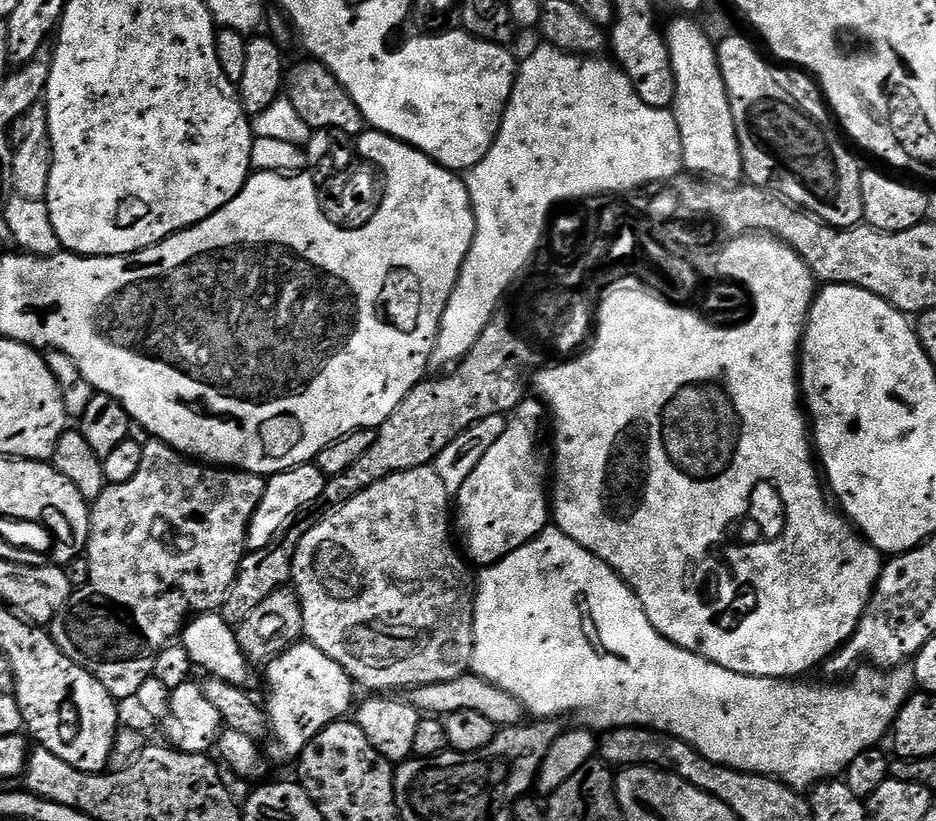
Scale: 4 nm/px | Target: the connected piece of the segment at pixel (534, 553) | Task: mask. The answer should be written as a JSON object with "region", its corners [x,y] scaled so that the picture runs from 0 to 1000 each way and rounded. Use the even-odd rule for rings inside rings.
{"region":[[[597,646],[578,648],[563,667],[549,670],[549,675],[545,675],[540,682],[533,682],[531,687],[520,688],[514,697],[517,698],[514,699],[513,708],[507,708],[506,711],[506,797],[503,817],[519,831],[541,840],[541,845],[553,850],[565,873],[599,875],[598,872],[607,872],[612,867],[625,877],[621,878],[629,888],[640,889],[642,893],[654,887],[700,887],[703,892],[729,899],[729,904],[741,909],[741,914],[759,923],[759,928],[780,933],[790,940],[826,945],[828,950],[851,962],[863,962],[881,950],[896,946],[902,937],[908,933],[908,928],[912,928],[912,923],[921,918],[921,914],[937,910],[941,905],[940,900],[950,895],[957,872],[979,838],[979,823],[970,811],[952,816],[920,811],[909,820],[905,831],[885,831],[889,833],[855,833],[859,831],[847,831],[842,826],[824,828],[817,823],[798,823],[784,816],[776,816],[737,792],[718,784],[710,775],[703,772],[703,767],[699,767],[699,762],[690,753],[686,733],[682,733],[675,715],[655,692],[647,689],[643,680],[630,675],[630,670],[618,665],[613,655]]]}

